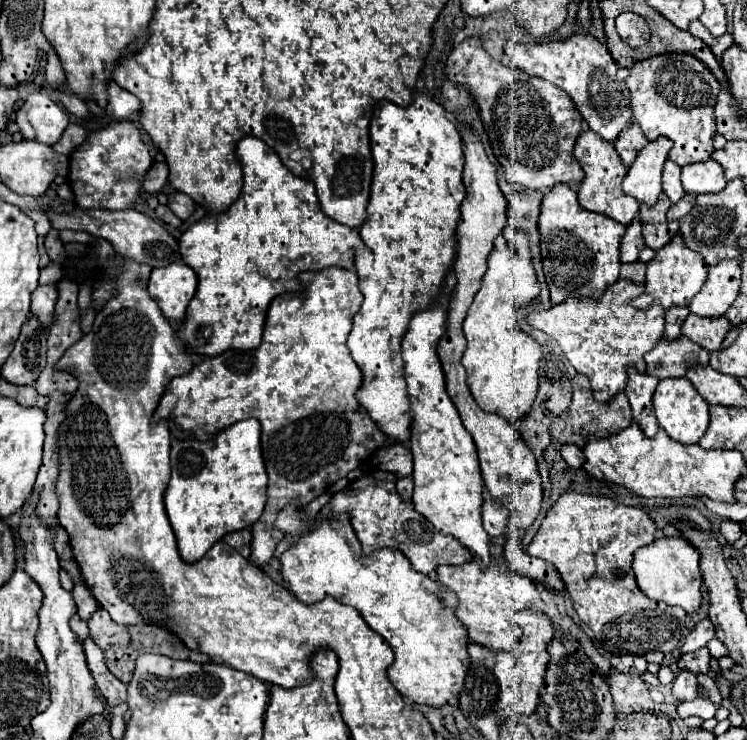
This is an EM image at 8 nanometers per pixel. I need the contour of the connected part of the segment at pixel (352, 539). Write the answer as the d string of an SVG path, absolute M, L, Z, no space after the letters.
M342 513L338 519L322 521L316 529L312 529L312 521L310 521L310 527L304 531L298 543L292 545L280 557L280 565L282 565L280 569L282 577L290 583L290 591L302 603L312 605L330 595L338 603L352 605L354 609L358 609L364 621L388 641L388 645L396 655L392 667L388 669L388 677L396 685L400 695L428 707L442 707L450 699L460 697L460 693L464 691L464 679L470 669L470 657L466 651L468 633L464 625L456 619L456 607L458 607L456 595L446 589L440 591L440 585L436 581L432 581L428 575L414 571L412 563L406 559L404 553L386 547L364 557L360 541L350 525L350 515Z

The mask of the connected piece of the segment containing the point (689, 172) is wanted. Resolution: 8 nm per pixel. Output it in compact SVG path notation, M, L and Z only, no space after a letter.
M714 161L690 163L682 167L682 187L686 193L718 193L726 187L724 169Z

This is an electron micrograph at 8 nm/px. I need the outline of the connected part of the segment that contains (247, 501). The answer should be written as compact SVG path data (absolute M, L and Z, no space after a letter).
M246 419L210 441L172 439L172 479L164 501L182 561L196 563L226 533L252 527L266 505L266 467L260 453L260 423Z

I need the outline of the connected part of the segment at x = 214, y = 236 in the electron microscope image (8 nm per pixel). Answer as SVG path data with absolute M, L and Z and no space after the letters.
M244 137L238 143L236 155L244 171L240 197L228 207L228 211L220 215L206 215L202 221L194 223L178 241L184 263L198 275L198 289L176 335L192 353L208 357L216 357L228 349L256 349L262 339L266 309L276 295L294 291L294 285L298 289L298 275L302 271L318 271L324 267L354 269L355 251L364 247L358 231L332 221L320 211L314 183L292 175L262 139Z

